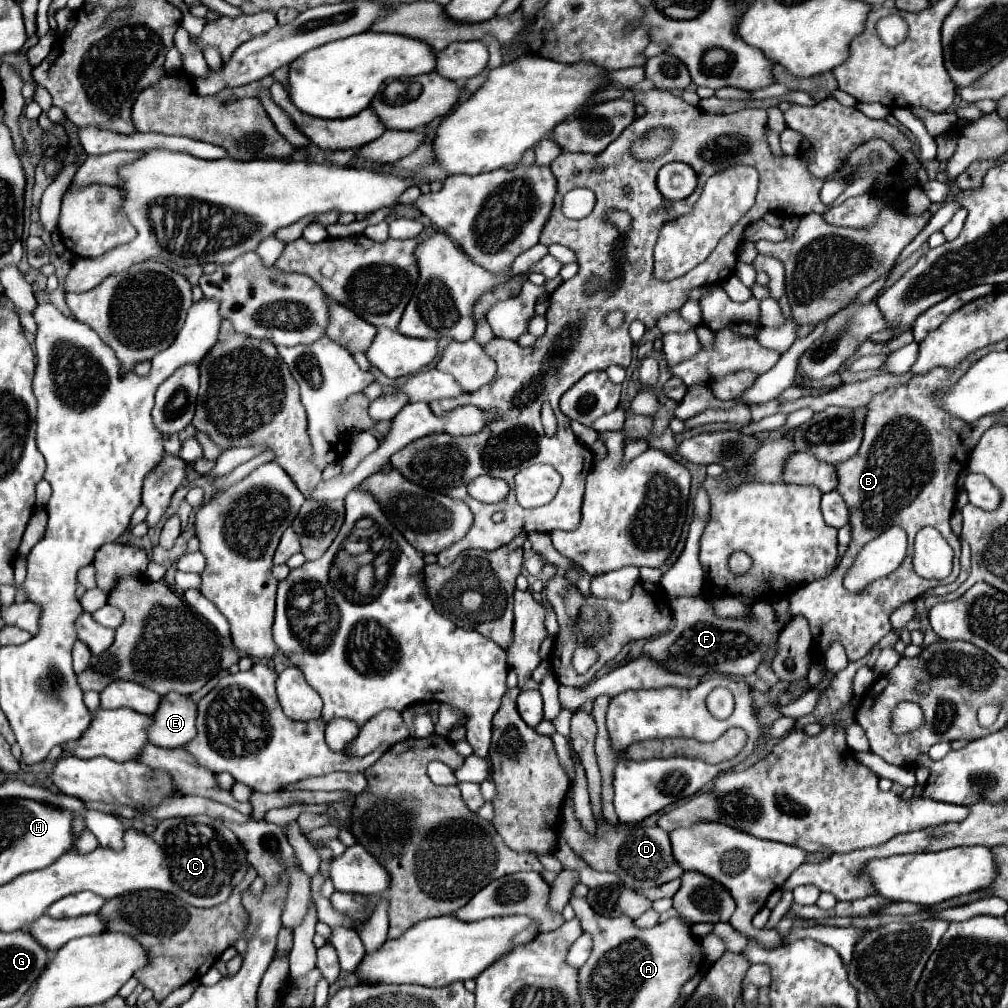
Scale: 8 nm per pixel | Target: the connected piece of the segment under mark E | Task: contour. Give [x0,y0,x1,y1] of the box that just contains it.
[148,693,198,749]

